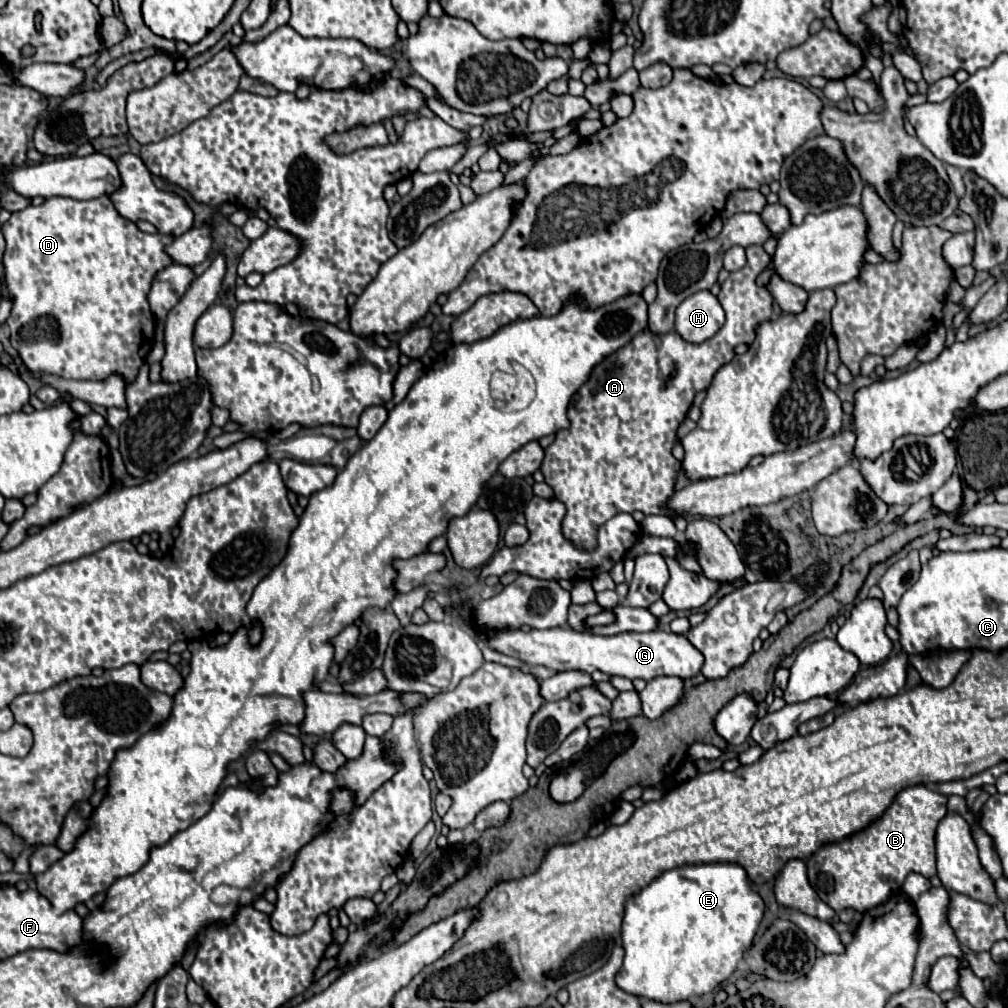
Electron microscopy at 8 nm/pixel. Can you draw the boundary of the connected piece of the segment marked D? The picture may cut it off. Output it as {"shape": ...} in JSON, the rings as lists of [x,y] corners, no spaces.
{"shape":[[[106,195],[90,199],[90,201],[76,201],[76,199],[66,199],[66,197],[50,197],[38,207],[28,205],[26,209],[16,211],[16,213],[10,215],[10,219],[2,225],[2,233],[4,233],[4,239],[6,239],[6,251],[4,251],[4,257],[2,257],[4,281],[6,281],[8,297],[12,299],[12,311],[10,311],[10,317],[8,317],[6,323],[10,327],[10,343],[18,351],[24,365],[34,373],[54,373],[54,375],[60,375],[64,379],[100,381],[100,379],[106,379],[110,373],[116,373],[126,383],[134,381],[140,365],[146,361],[146,355],[150,353],[150,347],[154,345],[156,319],[150,313],[146,293],[150,289],[150,283],[152,283],[154,275],[160,269],[164,269],[164,267],[168,267],[172,263],[172,259],[164,253],[164,247],[172,241],[172,237],[162,235],[162,233],[154,233],[154,235],[142,233],[132,221],[122,221],[122,217],[118,217],[118,211],[114,209],[114,205],[110,205],[110,199]]]}

